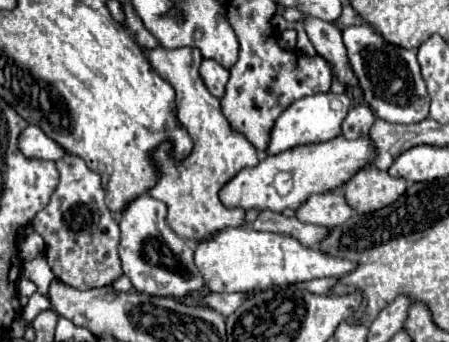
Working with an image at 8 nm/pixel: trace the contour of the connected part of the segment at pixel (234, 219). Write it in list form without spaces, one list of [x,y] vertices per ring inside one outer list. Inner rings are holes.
[[[151,48],[145,50],[145,56],[151,64],[151,68],[165,78],[177,92],[177,120],[181,128],[185,128],[193,140],[193,150],[185,158],[175,158],[173,144],[169,140],[161,142],[151,152],[151,162],[157,168],[157,184],[149,190],[149,196],[155,200],[161,200],[167,206],[167,224],[169,228],[183,238],[189,240],[201,240],[213,232],[219,232],[229,226],[241,226],[245,210],[235,208],[229,210],[219,202],[219,188],[233,178],[241,168],[255,166],[257,150],[253,150],[253,144],[239,132],[233,132],[227,118],[221,112],[219,100],[207,90],[199,66],[203,62],[203,56],[197,48]]]

